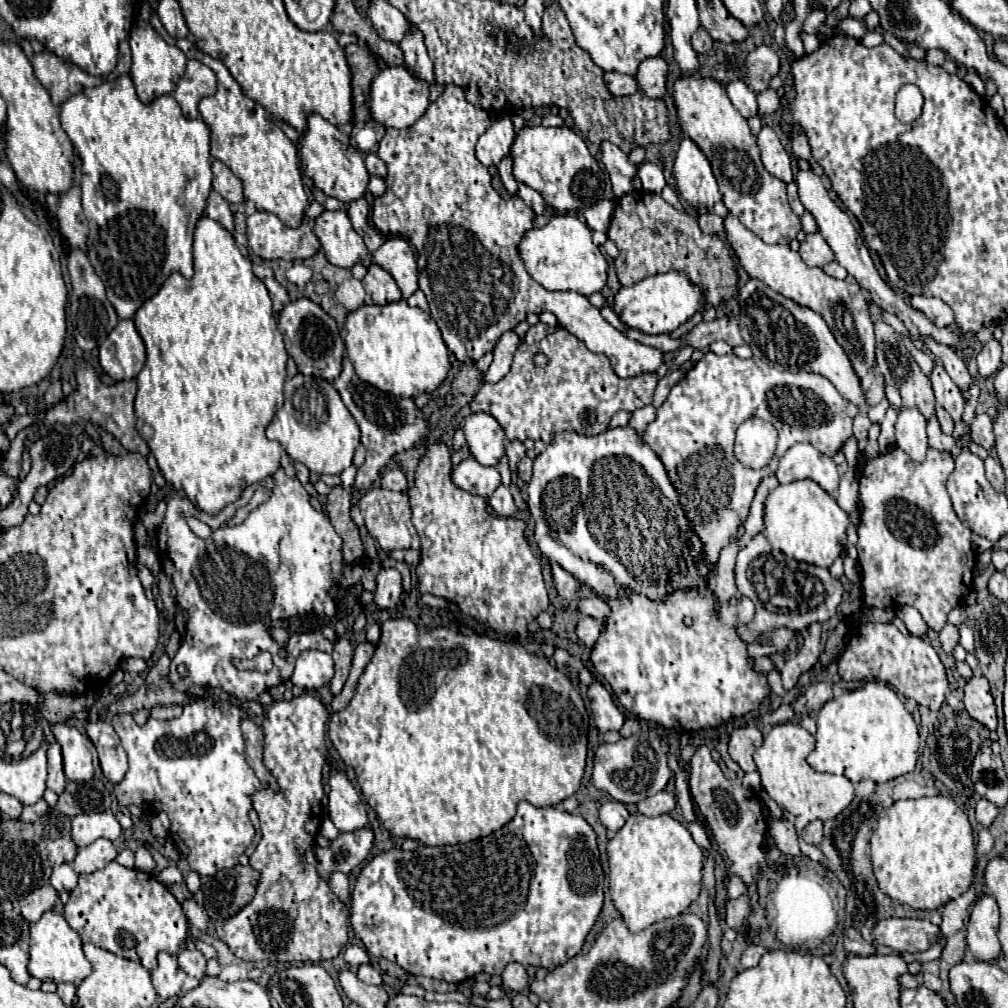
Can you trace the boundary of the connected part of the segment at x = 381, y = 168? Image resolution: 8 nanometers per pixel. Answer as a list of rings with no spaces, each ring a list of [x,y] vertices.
[[[369,153],[369,155],[365,157],[365,167],[367,167],[367,171],[369,171],[371,175],[379,175],[379,177],[385,177],[385,175],[387,175],[385,163],[383,163],[375,153]]]

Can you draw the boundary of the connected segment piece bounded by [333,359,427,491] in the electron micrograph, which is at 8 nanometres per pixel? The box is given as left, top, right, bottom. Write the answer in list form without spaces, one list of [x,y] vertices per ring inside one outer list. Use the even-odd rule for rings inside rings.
[[[343,359],[341,375],[333,381],[333,385],[339,391],[343,403],[351,411],[351,415],[357,419],[359,429],[361,429],[361,443],[367,449],[367,457],[365,457],[365,463],[357,469],[355,489],[367,491],[379,479],[381,469],[387,467],[387,463],[391,461],[393,455],[397,455],[405,449],[417,447],[419,443],[423,443],[427,439],[427,423],[421,415],[421,409],[415,407],[413,399],[397,399],[397,397],[381,393],[373,385],[367,385],[365,381],[361,381],[355,375],[349,359]]]

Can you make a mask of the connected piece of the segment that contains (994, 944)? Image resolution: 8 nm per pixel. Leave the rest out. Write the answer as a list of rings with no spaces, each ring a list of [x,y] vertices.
[[[993,895],[977,899],[967,925],[967,947],[977,961],[993,963],[999,959],[999,907]]]

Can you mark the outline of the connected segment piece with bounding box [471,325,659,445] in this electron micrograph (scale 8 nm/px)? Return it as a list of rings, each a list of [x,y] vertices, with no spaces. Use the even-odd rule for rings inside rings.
[[[557,325],[557,329],[537,345],[523,343],[513,357],[511,371],[497,383],[485,383],[475,395],[471,411],[493,415],[509,441],[541,439],[547,445],[559,431],[577,431],[579,435],[599,435],[607,431],[617,411],[635,411],[649,405],[657,381],[657,373],[641,373],[627,379],[617,377],[605,355],[589,351],[581,339]],[[537,351],[549,357],[543,369],[533,363]]]

